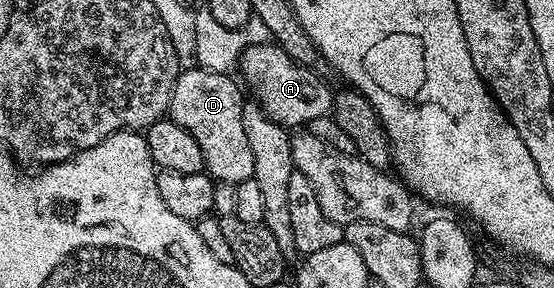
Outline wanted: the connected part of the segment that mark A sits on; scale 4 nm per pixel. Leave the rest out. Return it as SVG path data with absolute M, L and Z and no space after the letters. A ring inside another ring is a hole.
M275 42L259 44L258 46L250 46L240 56L238 72L244 75L243 83L256 91L254 96L255 103L259 104L268 117L274 122L278 122L283 128L296 130L299 126L306 126L314 118L322 118L329 115L332 110L332 98L334 95L333 89L328 89L322 81L315 75L313 69L302 66L298 62L294 62L294 58L290 58L290 54L286 54L286 50L282 50Z

